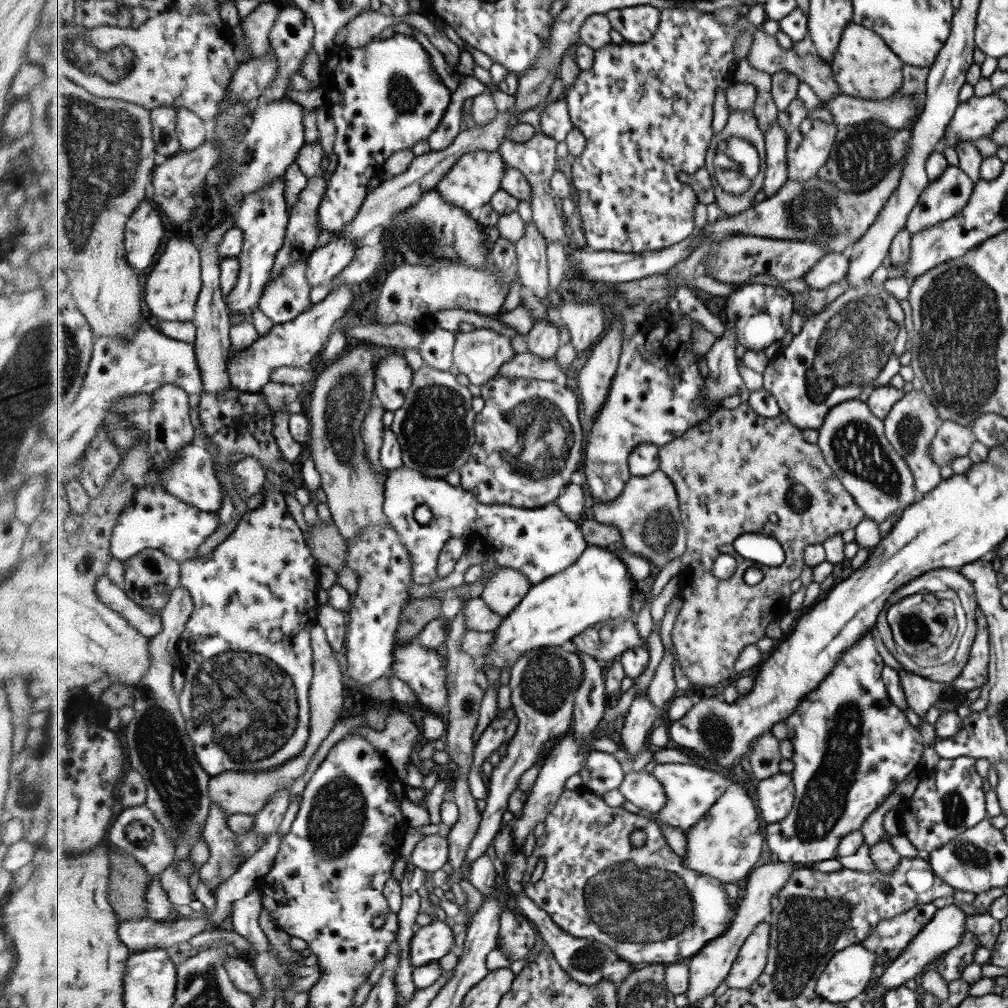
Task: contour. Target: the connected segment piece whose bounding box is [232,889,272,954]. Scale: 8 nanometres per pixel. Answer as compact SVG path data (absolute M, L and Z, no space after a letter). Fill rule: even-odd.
M251 891L245 898L235 901L232 912L232 926L241 936L252 944L258 953L272 951L270 940L260 923L260 916L264 910L261 893Z

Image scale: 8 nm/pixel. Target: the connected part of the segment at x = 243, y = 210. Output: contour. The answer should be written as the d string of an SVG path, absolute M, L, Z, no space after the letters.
M285 178L277 180L273 186L267 186L257 192L248 194L239 204L236 226L244 230L244 247L238 256L241 263L237 286L227 297L232 326L239 322L252 320L251 310L259 307L260 298L267 288L278 252L286 242L288 224L290 223L290 204L286 199L287 182Z

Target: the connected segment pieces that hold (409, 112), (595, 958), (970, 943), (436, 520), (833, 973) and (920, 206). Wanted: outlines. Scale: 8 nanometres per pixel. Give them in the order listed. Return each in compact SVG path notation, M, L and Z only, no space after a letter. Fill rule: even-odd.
M397 34L385 39L378 36L365 50L367 56L351 56L351 52L345 52L333 56L329 62L329 72L339 92L339 96L326 98L337 129L334 152L338 164L334 173L328 176L328 189L318 210L318 217L320 229L327 229L332 238L357 216L367 198L367 185L377 166L385 165L386 160L396 152L411 149L417 142L429 138L433 130L439 128L449 104L454 100L454 94L435 72L429 52L413 36Z
M511 892L512 899L516 900L516 906L521 910L525 918L532 921L537 928L537 931L542 937L542 940L547 944L549 950L555 955L555 958L562 964L562 967L572 976L573 979L579 981L581 984L594 985L601 980L610 980L619 985L637 968L631 962L627 962L621 958L616 950L609 948L607 943L599 942L594 938L579 938L578 936L571 936L565 932L551 918L551 915L539 908L526 893Z
M966 930L959 944L956 944L955 948L952 948L933 964L933 972L939 978L945 979L947 983L951 980L957 980L960 978L963 968L973 963L973 951L979 946L975 936Z
M396 468L388 470L386 477L386 504L385 510L389 522L394 530L399 533L405 549L411 553L411 568L413 569L413 581L419 585L428 585L439 577L438 563L442 552L446 549L451 539L464 539L470 549L480 551L485 557L493 555L499 566L514 568L531 579L533 585L540 584L547 578L567 571L573 566L588 548L587 540L583 535L581 524L568 518L557 502L549 503L547 507L539 509L514 508L509 505L481 504L472 492L462 485L451 486L444 478L431 477L421 474L410 468ZM426 505L432 513L432 519L426 525L419 524L413 514L415 508Z
M851 945L835 952L815 983L815 993L822 1001L843 1003L859 996L871 980L878 954L863 945Z
M948 165L919 193L904 228L911 234L955 216L967 202L972 185L958 166Z

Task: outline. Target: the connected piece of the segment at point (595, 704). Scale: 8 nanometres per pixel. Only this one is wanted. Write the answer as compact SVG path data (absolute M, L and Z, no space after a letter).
M577 648L575 652L583 661L584 675L580 689L575 695L575 718L571 731L575 732L582 743L586 743L591 731L603 720L611 700L606 687L605 671L601 669L600 661Z

